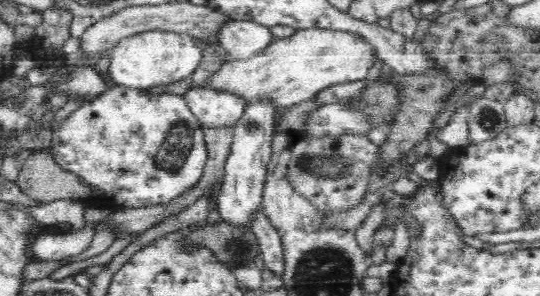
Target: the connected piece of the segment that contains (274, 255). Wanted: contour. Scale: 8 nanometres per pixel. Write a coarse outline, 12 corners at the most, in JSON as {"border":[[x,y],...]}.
{"border":[[263,213],[254,222],[266,270],[286,274],[280,233]]}

